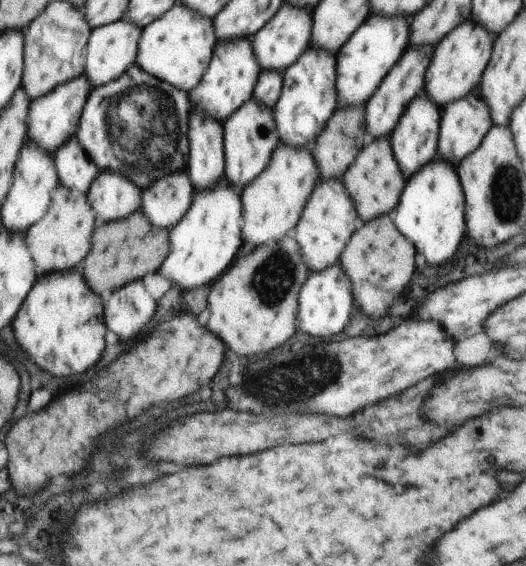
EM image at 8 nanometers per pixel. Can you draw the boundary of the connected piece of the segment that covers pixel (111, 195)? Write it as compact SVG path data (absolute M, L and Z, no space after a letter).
M100 172L90 186L89 197L95 204L100 223L129 218L142 208L144 189L137 188L131 178L121 172Z

